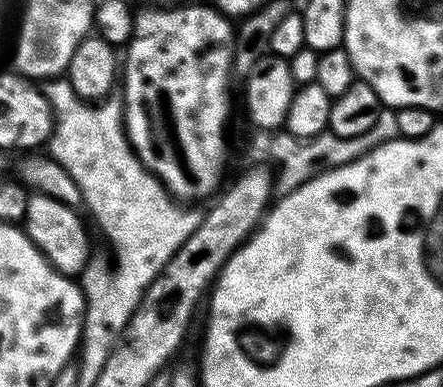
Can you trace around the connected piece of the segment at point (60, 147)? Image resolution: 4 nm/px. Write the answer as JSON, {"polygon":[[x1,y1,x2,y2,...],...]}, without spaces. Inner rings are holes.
{"polygon":[[56,79,42,87,44,97,52,108,54,124,53,131,46,145,49,156,62,165,70,176,78,183,84,200,83,208,92,212,98,228,104,232,112,253,116,256,116,266,111,269,104,261,89,260,84,268,83,278,88,278,95,285,83,286,84,291,84,320,82,336,78,346,78,361,84,365,101,367,110,357,117,341,128,327,128,321,140,306,149,285,167,270,168,262,183,247,190,235,199,227,201,214,196,214,195,208,183,209,171,197,169,186,157,179,147,166,143,165,132,149,128,140,127,130,123,124,123,102,115,97,109,98,105,104,106,113,91,111,91,107,78,96,73,85,67,79]]}

